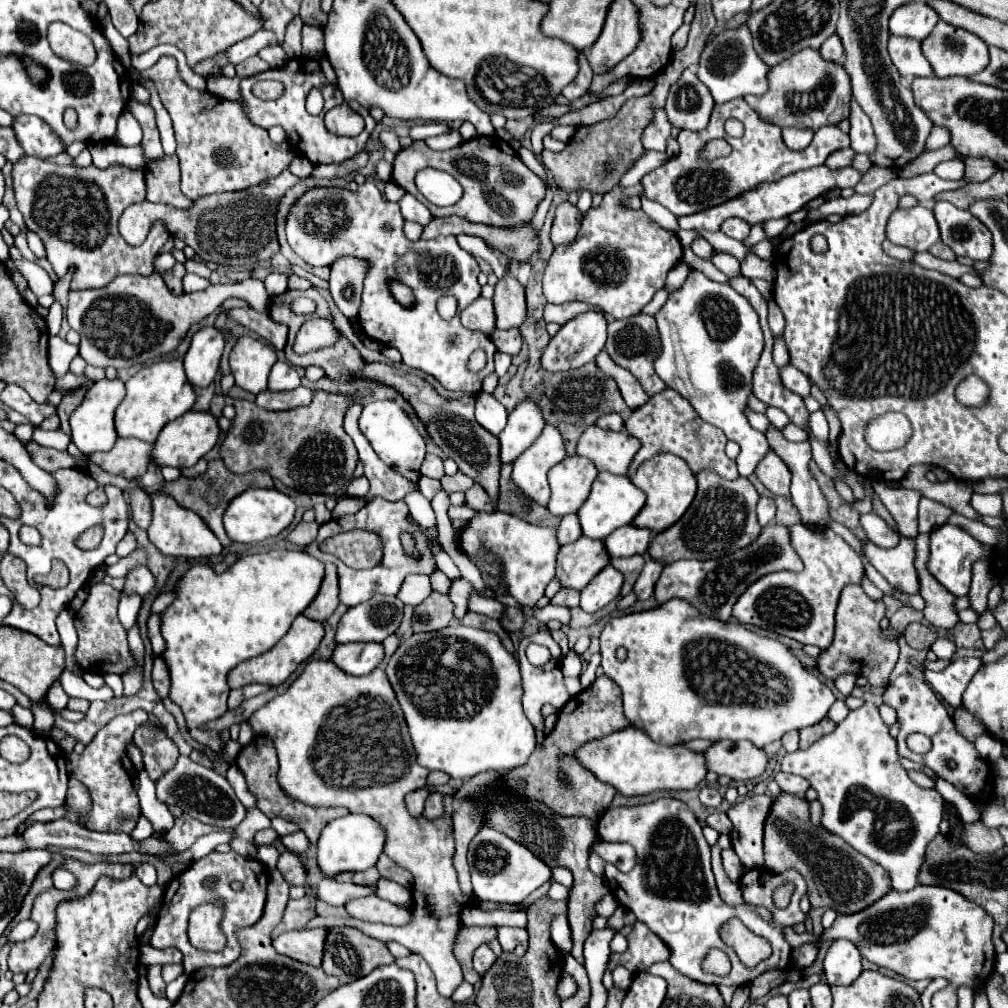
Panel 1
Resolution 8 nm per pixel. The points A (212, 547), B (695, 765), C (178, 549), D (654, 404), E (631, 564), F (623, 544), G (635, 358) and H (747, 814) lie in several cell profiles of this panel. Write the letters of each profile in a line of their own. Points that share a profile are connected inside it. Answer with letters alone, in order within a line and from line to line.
A C
B
D
E
F
G
H

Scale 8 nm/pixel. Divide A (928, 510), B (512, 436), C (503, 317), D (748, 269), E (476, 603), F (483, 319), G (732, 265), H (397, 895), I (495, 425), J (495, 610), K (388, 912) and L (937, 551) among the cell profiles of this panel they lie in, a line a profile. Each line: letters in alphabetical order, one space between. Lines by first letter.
A
B
C
D
E J
F
G
H
I
K
L

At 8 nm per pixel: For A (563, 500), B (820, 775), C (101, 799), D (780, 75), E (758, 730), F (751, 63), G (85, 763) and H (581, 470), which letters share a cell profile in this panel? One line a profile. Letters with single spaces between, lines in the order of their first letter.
A H
B
C G
D
E
F

